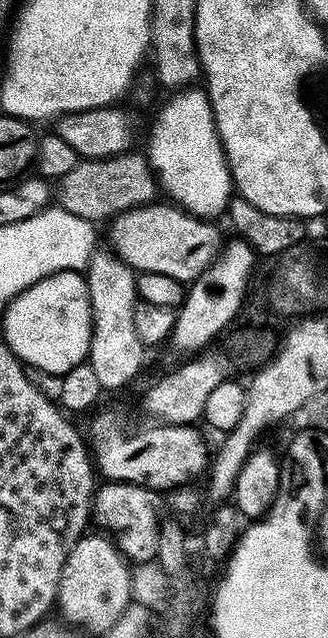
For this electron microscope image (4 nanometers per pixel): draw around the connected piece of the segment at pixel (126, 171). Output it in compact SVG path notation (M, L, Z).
M133 154L112 155L106 159L81 159L75 169L71 169L71 173L56 180L56 206L97 225L100 224L100 219L111 221L119 213L136 207L146 207L148 203L154 202L159 195L157 176L153 174L149 160L144 154Z

